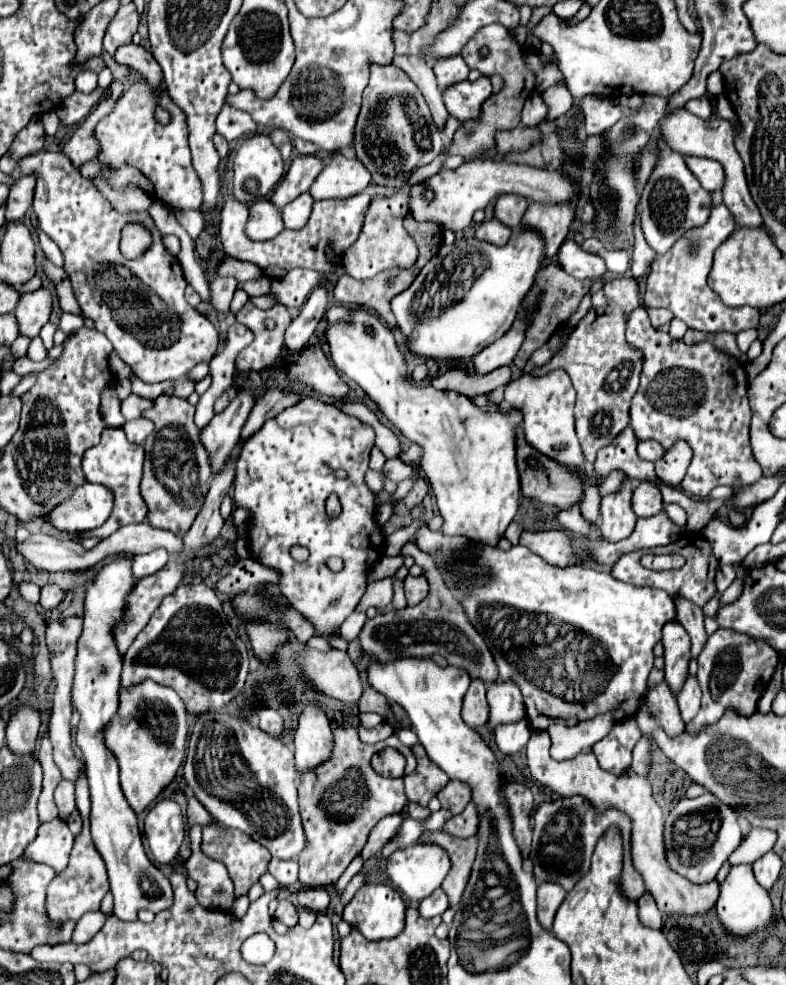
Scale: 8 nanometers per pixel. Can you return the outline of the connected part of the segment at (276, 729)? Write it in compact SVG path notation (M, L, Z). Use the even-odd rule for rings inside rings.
M259 706L257 708L257 718L259 718L259 728L265 730L265 732L269 732L275 738L285 730L283 728L283 718L271 706Z

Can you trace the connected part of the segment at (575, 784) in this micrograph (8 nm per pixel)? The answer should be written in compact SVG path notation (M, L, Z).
M533 732L527 744L527 760L529 770L535 780L539 780L543 786L551 788L553 792L561 796L589 796L589 800L599 808L619 808L627 812L633 820L633 864L643 874L647 892L651 892L657 900L659 910L677 912L683 916L705 916L709 910L715 908L717 896L719 896L719 882L705 884L703 888L695 888L695 884L687 884L687 880L675 876L667 868L665 856L663 856L663 820L665 814L657 806L657 802L651 796L651 786L645 776L635 774L633 770L623 772L621 776L613 776L599 768L597 758L591 752L581 752L575 758L557 762L549 756L549 736L545 732Z

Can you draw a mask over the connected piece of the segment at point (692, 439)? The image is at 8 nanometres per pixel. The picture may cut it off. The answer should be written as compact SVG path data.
M643 308L631 314L627 340L643 352L641 386L631 400L631 428L639 440L657 440L665 448L671 448L679 440L691 446L693 458L681 490L697 498L707 498L715 486L731 486L735 482L753 484L753 480L759 480L761 466L755 462L749 446L751 414L743 362L727 356L727 352L721 352L709 342L689 346L683 340L671 338L669 332L655 330Z

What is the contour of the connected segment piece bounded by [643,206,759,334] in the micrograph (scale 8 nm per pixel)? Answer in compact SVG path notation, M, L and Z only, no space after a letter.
M715 206L709 222L703 228L691 230L683 236L683 244L675 244L671 252L663 256L655 256L655 264L651 266L643 302L651 308L667 308L673 312L675 318L683 320L689 328L703 330L703 332L731 332L737 334L745 328L755 328L759 324L759 310L757 308L731 308L725 306L719 296L707 286L707 276L713 264L715 248L735 230L735 218L725 206Z

